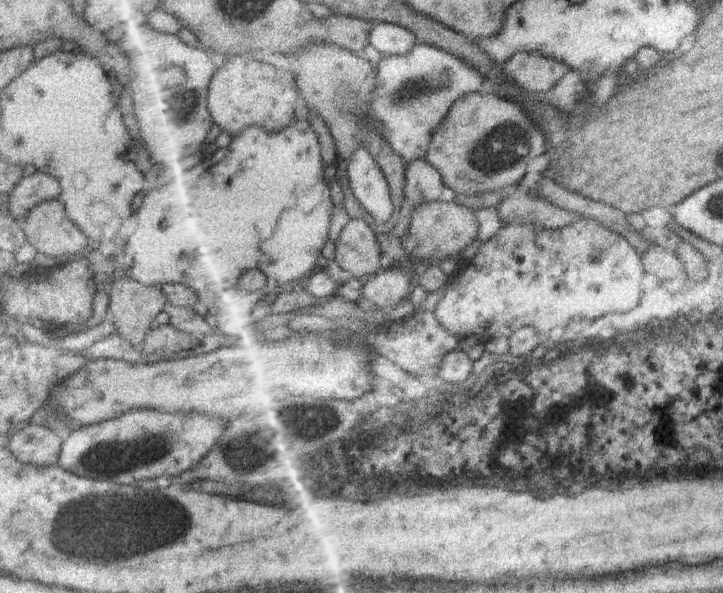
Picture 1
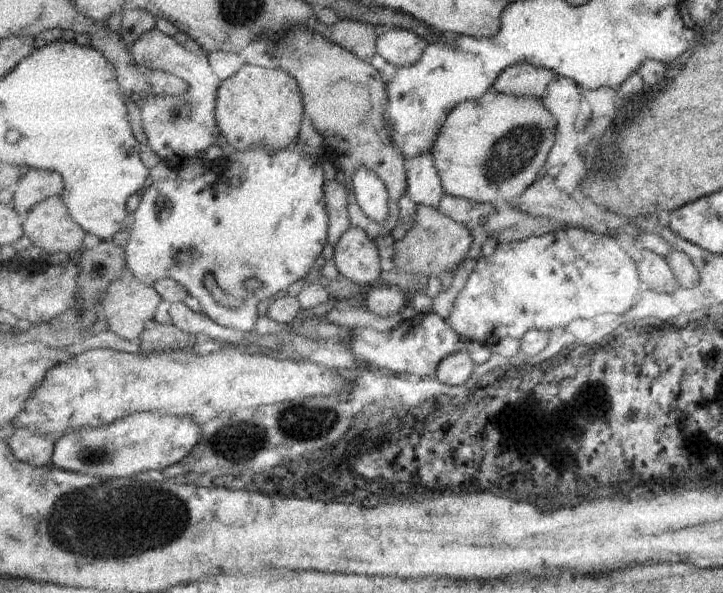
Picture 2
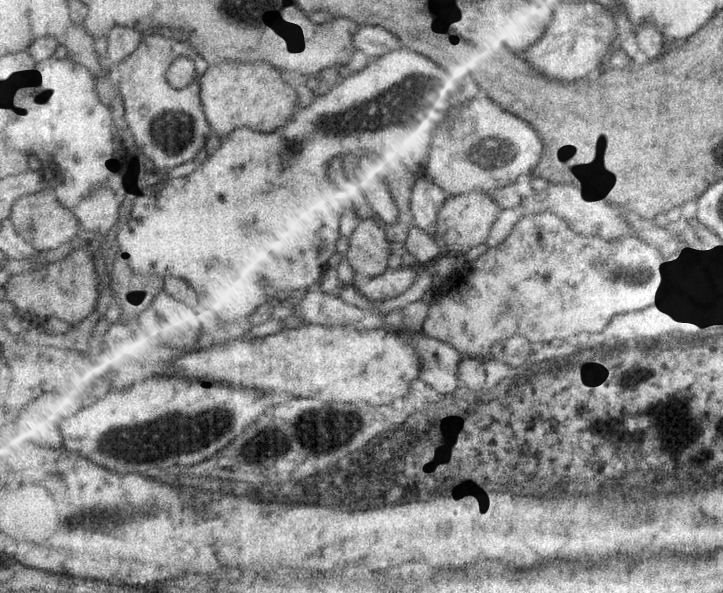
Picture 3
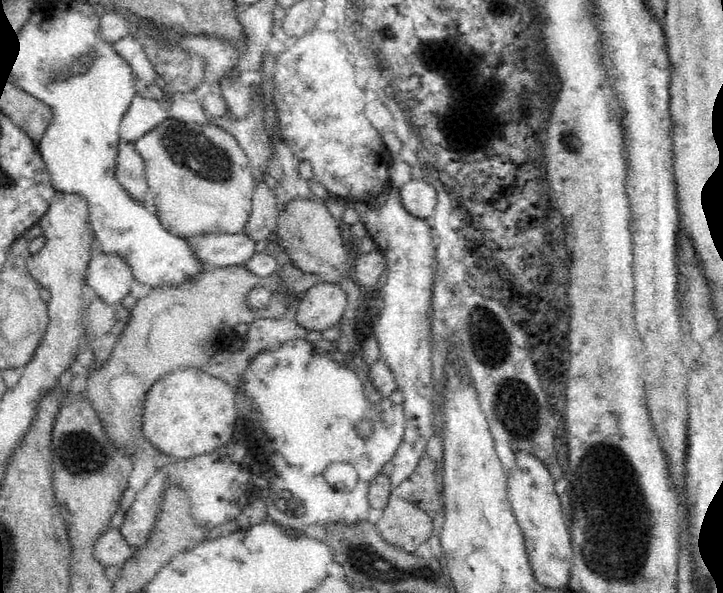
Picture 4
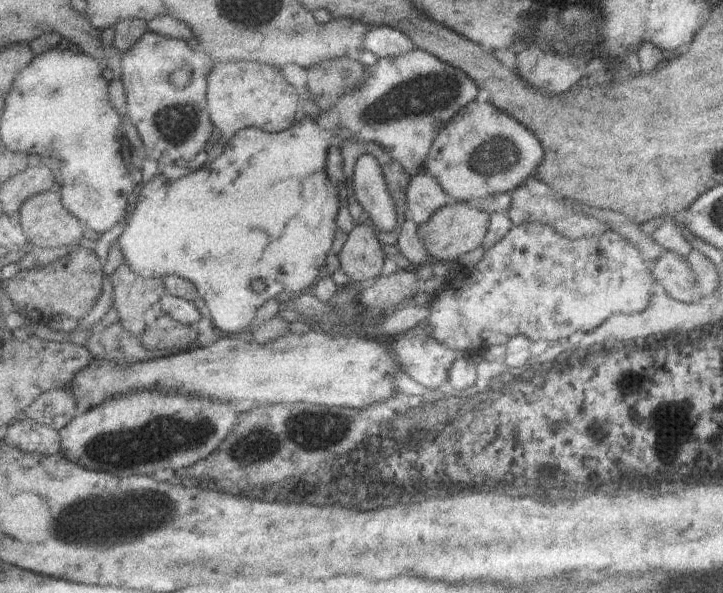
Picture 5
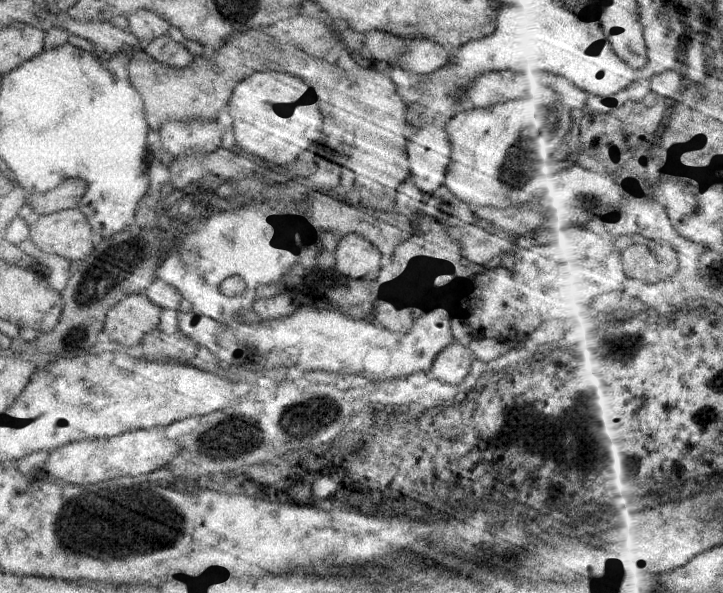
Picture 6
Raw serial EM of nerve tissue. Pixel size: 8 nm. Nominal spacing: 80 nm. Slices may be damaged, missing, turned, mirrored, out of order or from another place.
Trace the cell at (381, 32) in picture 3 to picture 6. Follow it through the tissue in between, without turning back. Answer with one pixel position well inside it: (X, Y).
(424, 57)

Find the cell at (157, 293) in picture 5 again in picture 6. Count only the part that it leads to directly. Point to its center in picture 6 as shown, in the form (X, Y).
(128, 323)

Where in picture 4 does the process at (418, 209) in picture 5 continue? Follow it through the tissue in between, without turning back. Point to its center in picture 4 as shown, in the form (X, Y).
(213, 250)

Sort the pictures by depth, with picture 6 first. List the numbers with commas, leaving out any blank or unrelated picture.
6, 4, 2, 1, 5, 3

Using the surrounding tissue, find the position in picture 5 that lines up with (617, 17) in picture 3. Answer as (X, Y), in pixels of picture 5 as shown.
(613, 20)

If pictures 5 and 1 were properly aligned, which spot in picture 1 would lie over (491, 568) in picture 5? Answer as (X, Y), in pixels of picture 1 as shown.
(489, 562)

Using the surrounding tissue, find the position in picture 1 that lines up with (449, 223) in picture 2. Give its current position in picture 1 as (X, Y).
(447, 217)

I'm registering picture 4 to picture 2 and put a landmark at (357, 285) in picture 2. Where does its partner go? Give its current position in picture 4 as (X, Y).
(351, 302)

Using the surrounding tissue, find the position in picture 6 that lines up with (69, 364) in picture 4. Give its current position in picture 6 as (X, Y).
(329, 3)

